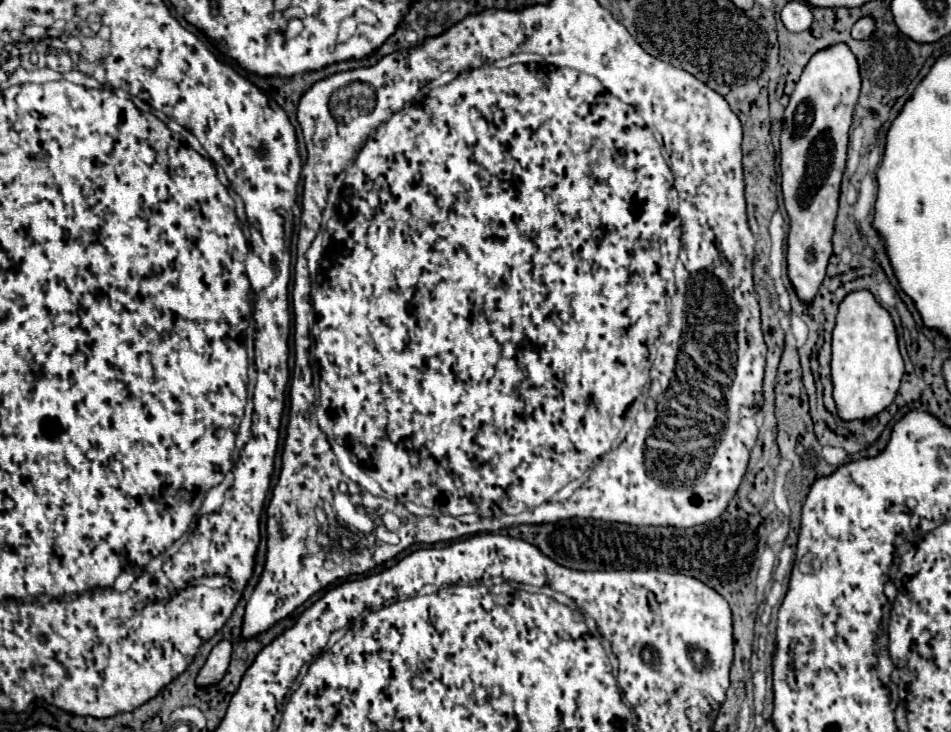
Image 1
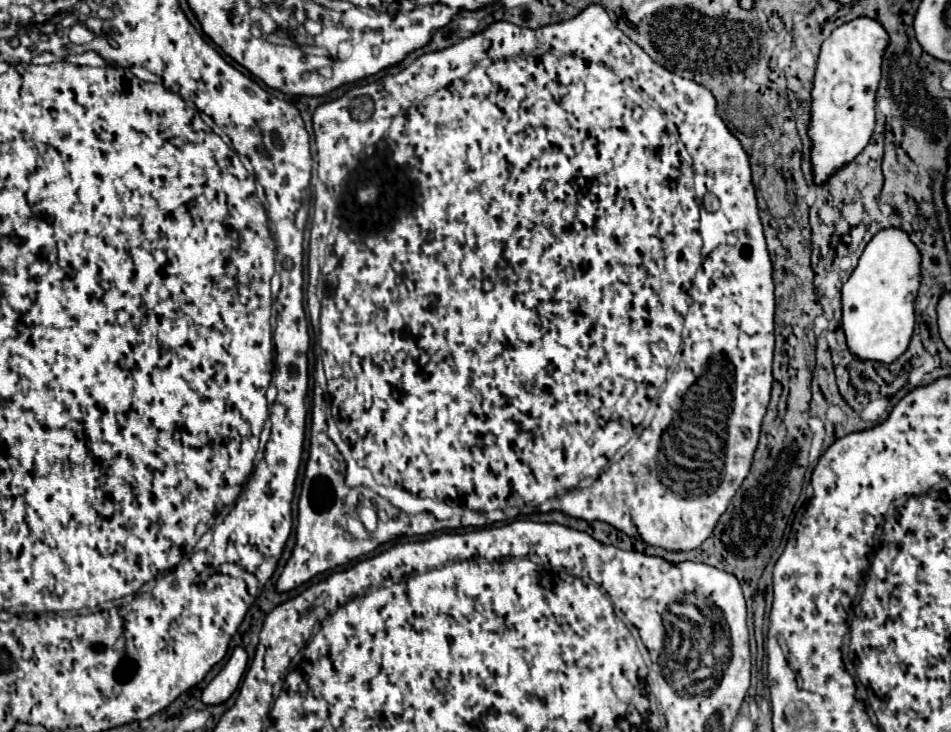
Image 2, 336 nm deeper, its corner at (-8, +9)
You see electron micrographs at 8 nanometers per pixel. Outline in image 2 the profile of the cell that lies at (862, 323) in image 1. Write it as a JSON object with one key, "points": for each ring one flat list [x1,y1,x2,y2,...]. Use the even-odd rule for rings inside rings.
{"points":[[896,227,878,231,866,245,858,267,842,287,842,329,850,351,860,359,892,363,898,359,914,331,914,299,920,287,920,251]]}

